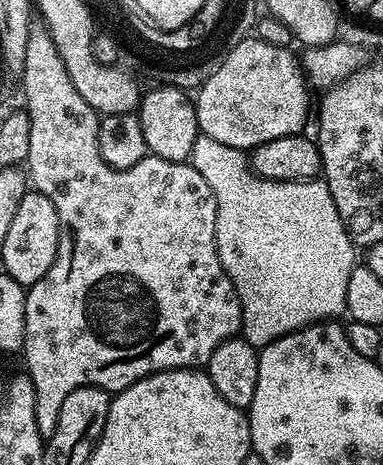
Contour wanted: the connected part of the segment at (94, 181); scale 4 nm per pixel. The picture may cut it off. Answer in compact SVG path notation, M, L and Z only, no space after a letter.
M34 22L27 34L27 55L23 58L23 70L19 74L21 92L25 95L23 107L31 118L31 150L27 161L29 183L36 191L42 192L51 202L55 202L55 210L59 214L59 246L55 254L55 262L51 270L39 282L28 285L25 293L25 368L35 390L35 422L39 426L39 434L48 438L55 430L55 422L59 422L59 410L63 407L63 398L71 394L71 390L79 390L83 386L95 386L104 392L116 394L127 386L139 382L156 372L172 368L200 368L208 365L211 354L215 354L215 346L224 340L232 340L241 331L241 303L233 288L231 278L227 278L227 270L223 270L223 262L219 262L217 253L217 203L211 186L203 179L203 174L195 170L192 163L167 162L158 156L146 155L135 166L130 168L112 168L103 162L103 154L99 154L99 114L87 102L83 102L79 90L71 86L71 78L59 52L55 50L55 42L51 42L51 34L44 24Z

